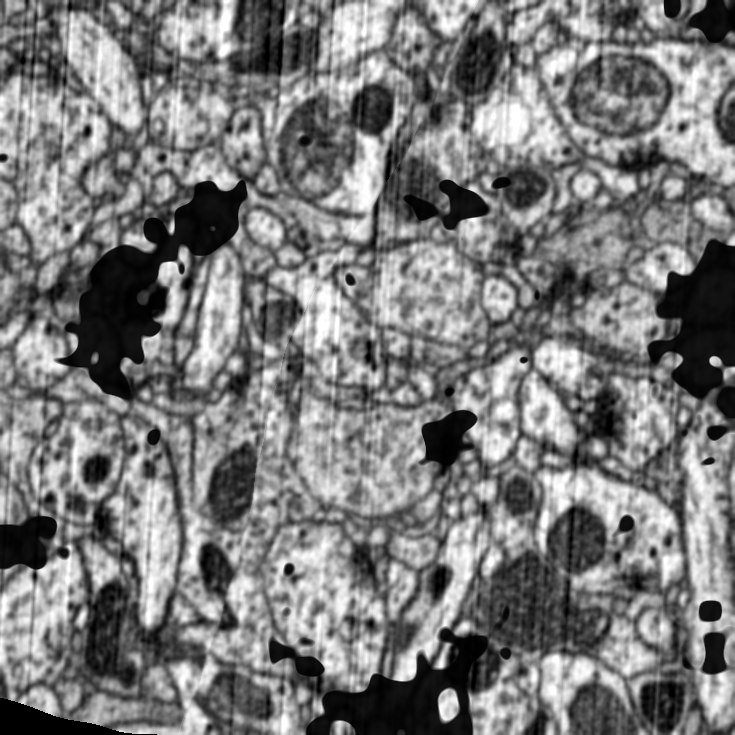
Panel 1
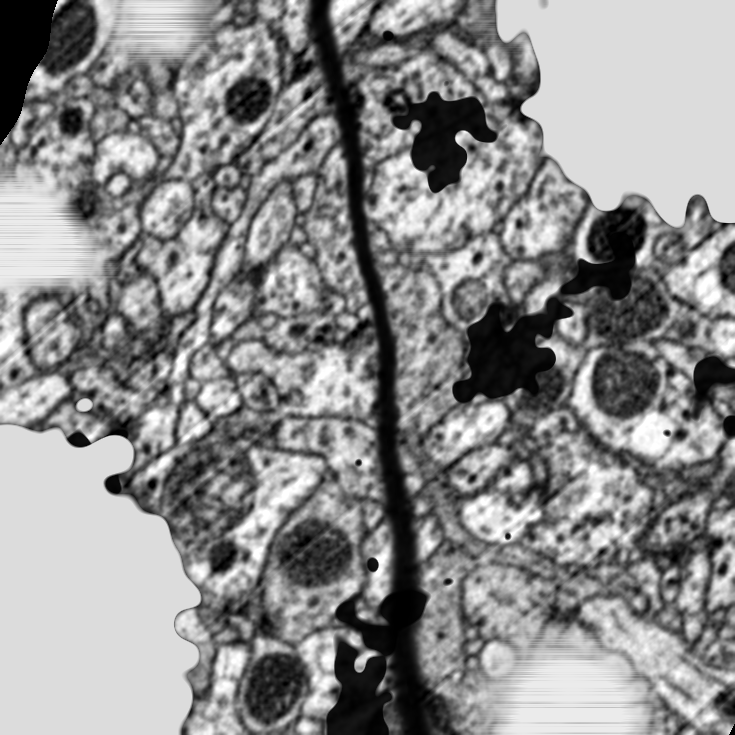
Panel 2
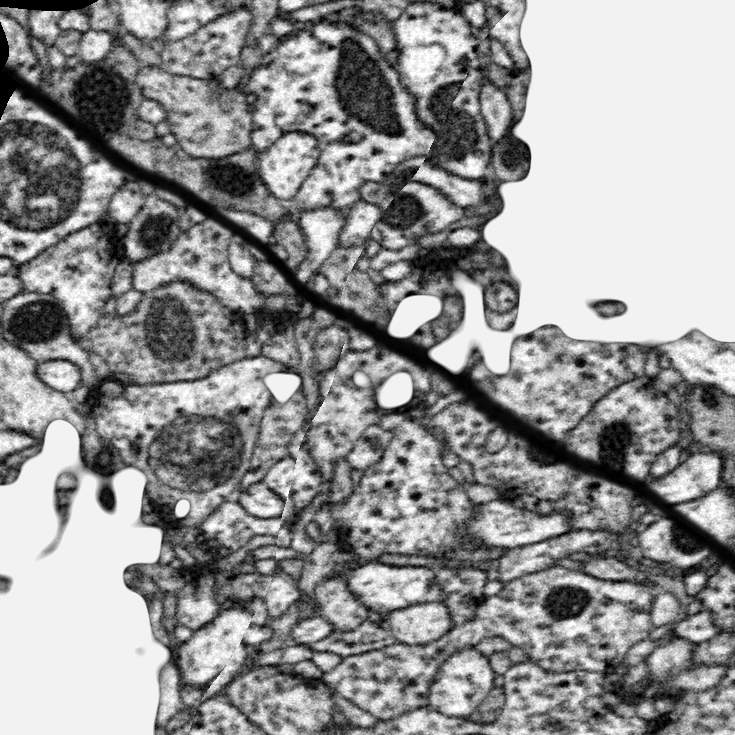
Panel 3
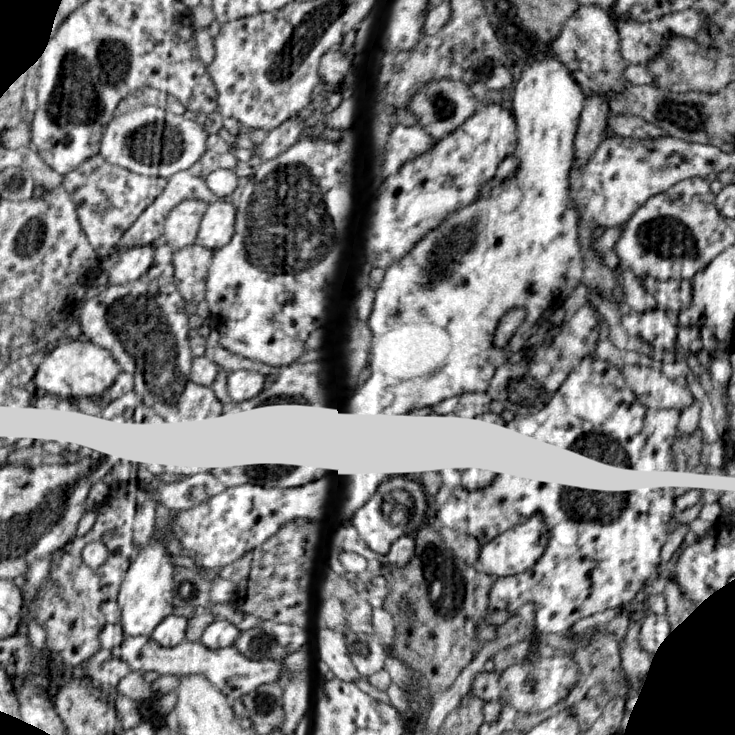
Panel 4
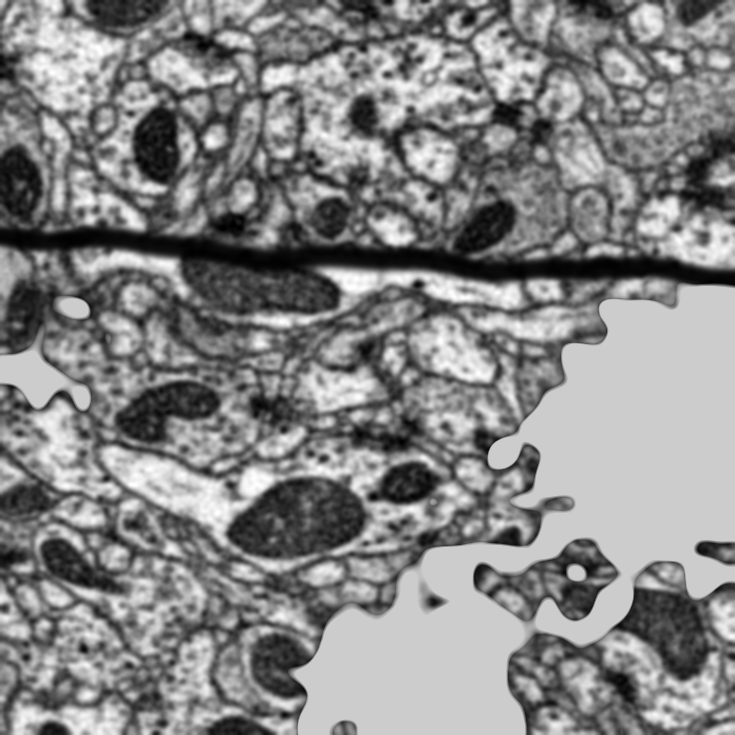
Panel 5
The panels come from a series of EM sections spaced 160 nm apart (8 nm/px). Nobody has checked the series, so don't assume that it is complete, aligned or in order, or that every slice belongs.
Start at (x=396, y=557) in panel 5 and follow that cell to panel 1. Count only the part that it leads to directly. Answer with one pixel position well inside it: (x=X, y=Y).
(x=140, y=241)

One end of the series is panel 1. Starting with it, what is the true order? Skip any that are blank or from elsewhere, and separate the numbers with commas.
1, 2, 3, 4, 5

